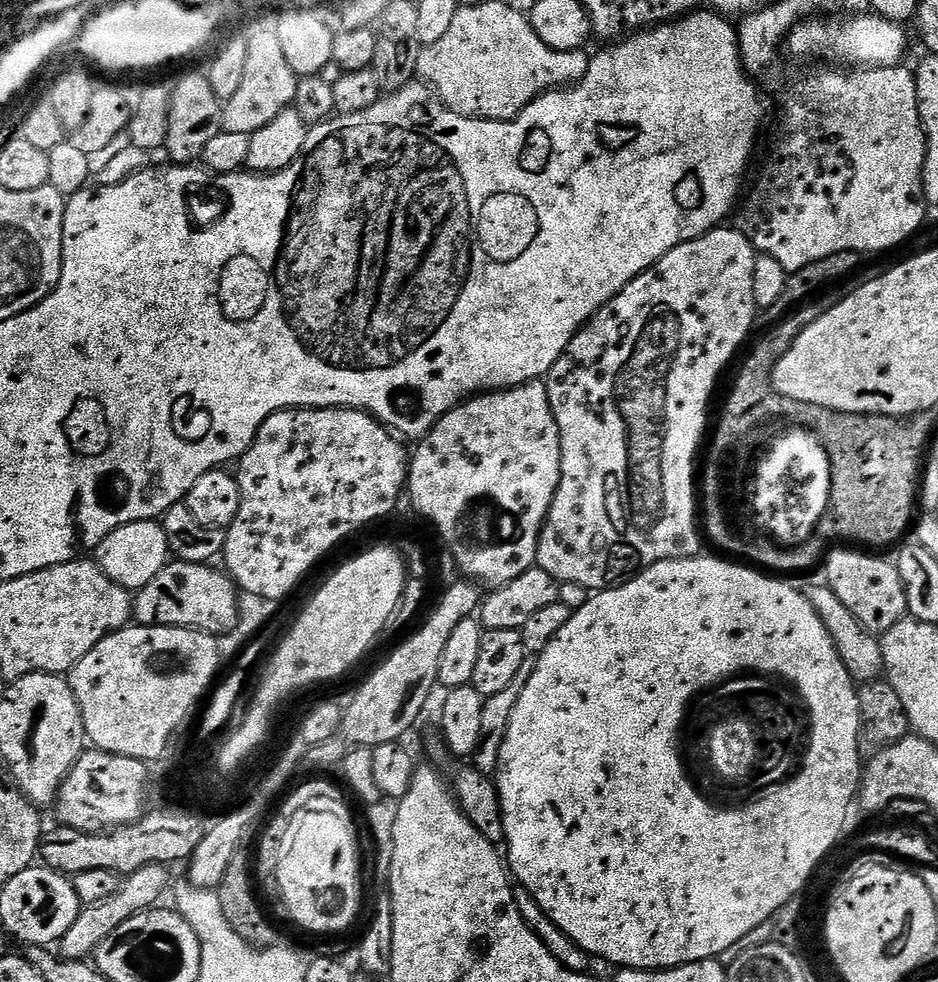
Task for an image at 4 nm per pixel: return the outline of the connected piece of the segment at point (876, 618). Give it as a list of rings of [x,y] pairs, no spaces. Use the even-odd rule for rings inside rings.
[[[864,550],[848,551],[852,552],[829,551],[827,553],[827,587],[832,588],[834,590],[834,594],[838,594],[838,598],[842,602],[842,606],[846,606],[846,610],[850,610],[850,614],[854,614],[854,618],[858,618],[858,622],[862,622],[862,626],[866,631],[873,634],[883,634],[888,632],[890,630],[890,626],[894,626],[897,622],[899,622],[899,620],[905,619],[908,610],[906,590],[904,589],[904,583],[900,577],[900,571],[897,570],[895,563],[893,563],[891,559],[883,560],[883,558],[880,557],[883,555],[869,554]]]

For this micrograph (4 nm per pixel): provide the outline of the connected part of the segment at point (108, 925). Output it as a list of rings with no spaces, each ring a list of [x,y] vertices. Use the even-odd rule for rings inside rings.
[[[151,864],[144,866],[142,870],[132,873],[123,881],[122,887],[117,896],[103,900],[100,904],[89,904],[81,911],[79,918],[70,926],[70,930],[59,941],[58,948],[65,960],[87,961],[95,953],[122,922],[134,918],[140,912],[146,912],[149,908],[161,903],[160,895],[168,888],[169,869],[163,864]],[[61,948],[61,949],[60,949]]]

